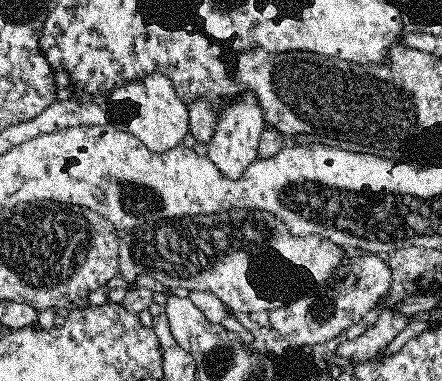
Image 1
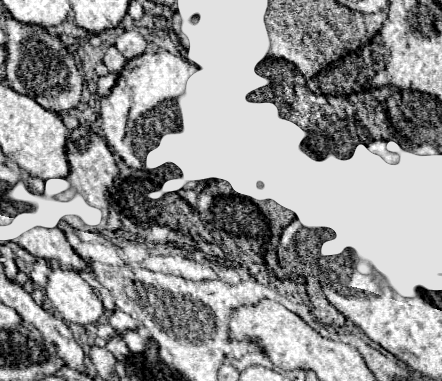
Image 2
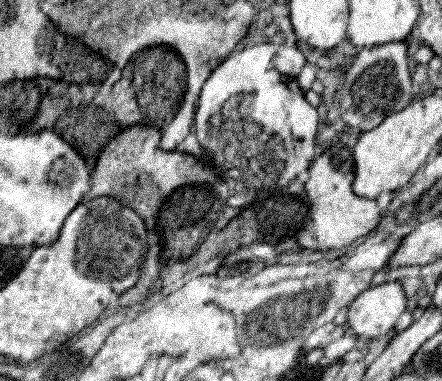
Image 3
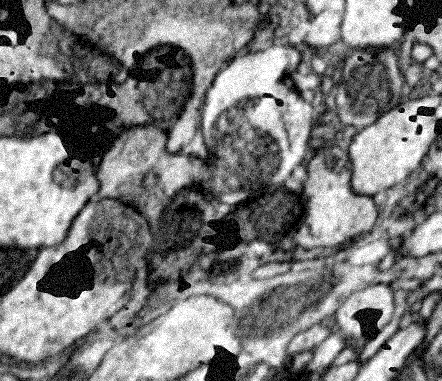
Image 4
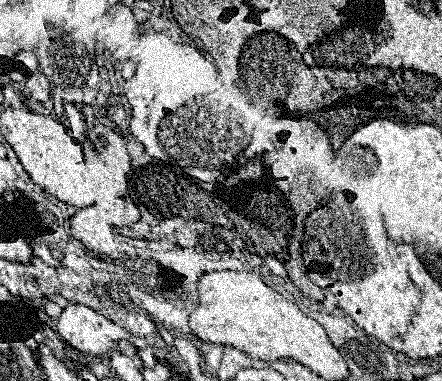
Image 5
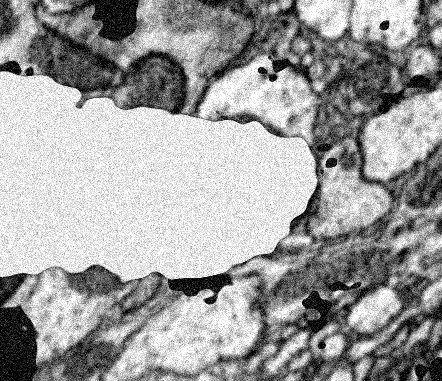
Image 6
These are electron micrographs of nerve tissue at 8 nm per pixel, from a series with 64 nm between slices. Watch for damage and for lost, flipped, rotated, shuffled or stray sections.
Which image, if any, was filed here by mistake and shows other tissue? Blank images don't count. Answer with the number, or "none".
1

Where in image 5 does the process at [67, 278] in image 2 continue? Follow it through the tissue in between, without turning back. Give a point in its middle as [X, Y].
[89, 333]

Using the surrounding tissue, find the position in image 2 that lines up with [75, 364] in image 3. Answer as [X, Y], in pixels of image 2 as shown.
[388, 380]

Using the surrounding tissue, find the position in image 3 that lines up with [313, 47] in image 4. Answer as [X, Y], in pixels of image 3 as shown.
[319, 49]

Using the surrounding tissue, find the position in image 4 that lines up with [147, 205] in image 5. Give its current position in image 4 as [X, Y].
[288, 228]

